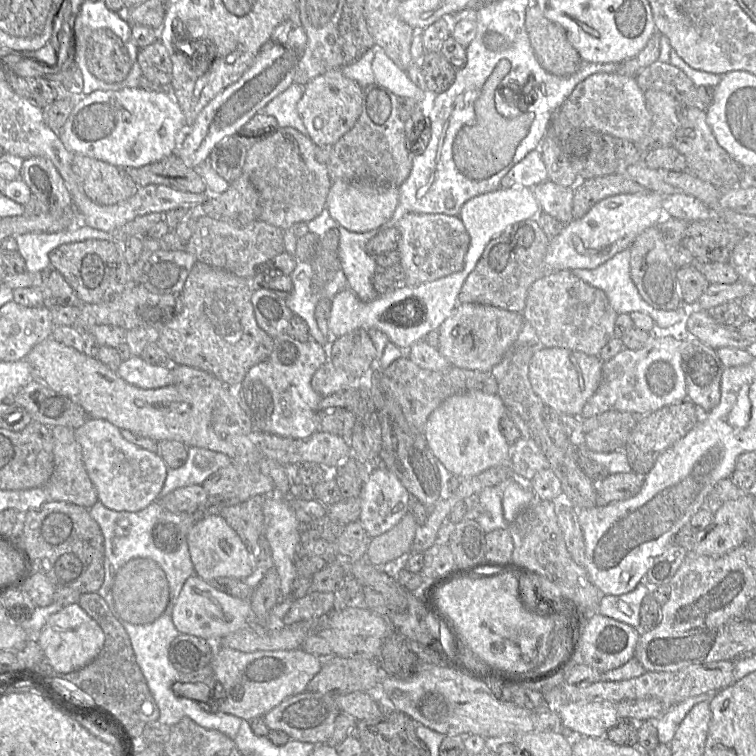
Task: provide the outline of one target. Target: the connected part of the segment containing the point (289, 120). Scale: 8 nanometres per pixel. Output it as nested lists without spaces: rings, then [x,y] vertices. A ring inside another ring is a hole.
[[[293,83],[268,102],[262,112],[275,117],[279,128],[292,127],[307,136],[307,130],[297,111],[297,103],[301,99],[303,91],[304,85]]]

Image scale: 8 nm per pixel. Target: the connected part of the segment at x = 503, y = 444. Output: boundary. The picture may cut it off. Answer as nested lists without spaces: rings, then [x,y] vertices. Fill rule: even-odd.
[[[473,390],[445,399],[429,416],[425,436],[434,456],[459,478],[475,476],[488,468],[510,465],[511,444],[501,434],[499,423],[506,407],[498,394]]]

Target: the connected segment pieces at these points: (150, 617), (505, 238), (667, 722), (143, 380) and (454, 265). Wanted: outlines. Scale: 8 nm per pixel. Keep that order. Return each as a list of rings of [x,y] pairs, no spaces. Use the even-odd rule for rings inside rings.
[[[99,501],[88,510],[99,525],[104,542],[104,580],[97,593],[105,600],[111,614],[124,627],[130,638],[136,662],[159,708],[158,721],[172,727],[183,717],[188,717],[205,729],[217,730],[235,739],[243,719],[223,712],[209,713],[199,705],[199,702],[176,695],[173,691],[173,684],[180,683],[184,673],[177,671],[169,661],[169,646],[179,634],[172,621],[172,610],[183,584],[194,574],[187,542],[182,542],[171,552],[164,552],[156,546],[152,529],[160,514],[165,511],[157,501],[137,512],[113,511]]]
[[[538,218],[507,226],[486,245],[461,288],[459,303],[479,303],[522,313],[529,287],[536,280],[555,271],[545,263],[550,239],[541,228]]]
[[[710,691],[705,694],[690,697],[683,702],[670,707],[660,718],[655,721],[660,743],[669,744],[675,736],[677,728],[697,704],[710,701],[718,691]]]
[[[140,356],[121,361],[116,374],[126,382],[143,389],[155,389],[171,384],[171,365],[154,365]]]
[[[408,213],[397,222],[396,227],[401,233],[397,251],[406,274],[402,285],[418,286],[464,268],[470,236],[458,216]]]

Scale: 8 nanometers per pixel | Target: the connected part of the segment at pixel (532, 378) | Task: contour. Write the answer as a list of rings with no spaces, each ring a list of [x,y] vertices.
[[[541,347],[535,351],[529,366],[529,381],[533,391],[560,414],[580,417],[586,402],[598,389],[602,376],[602,361],[598,356],[554,347]]]

